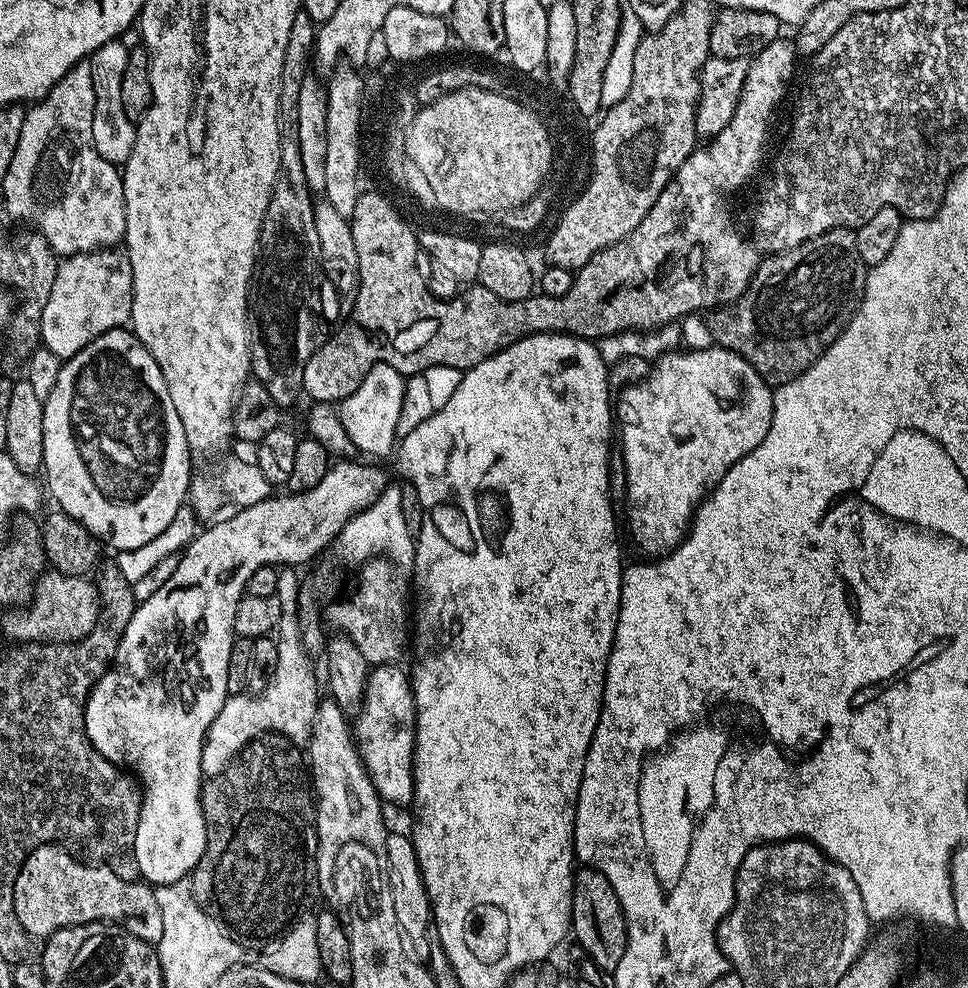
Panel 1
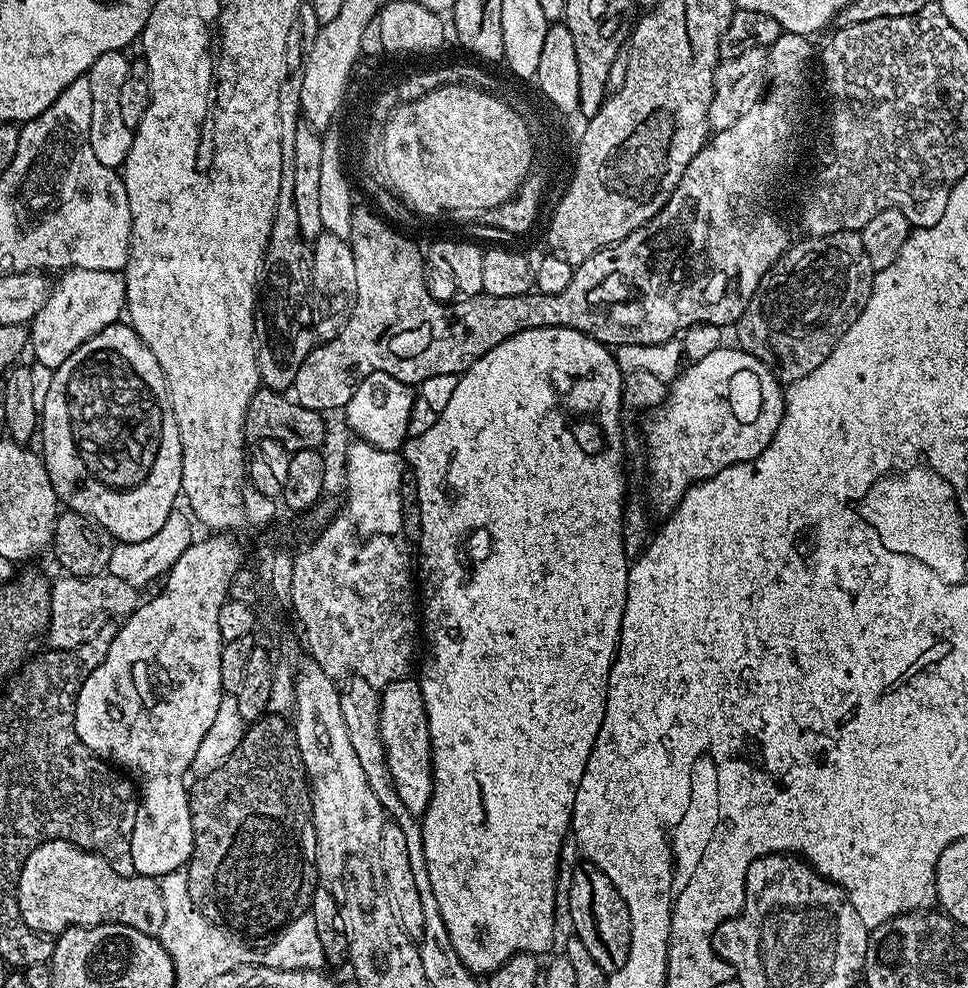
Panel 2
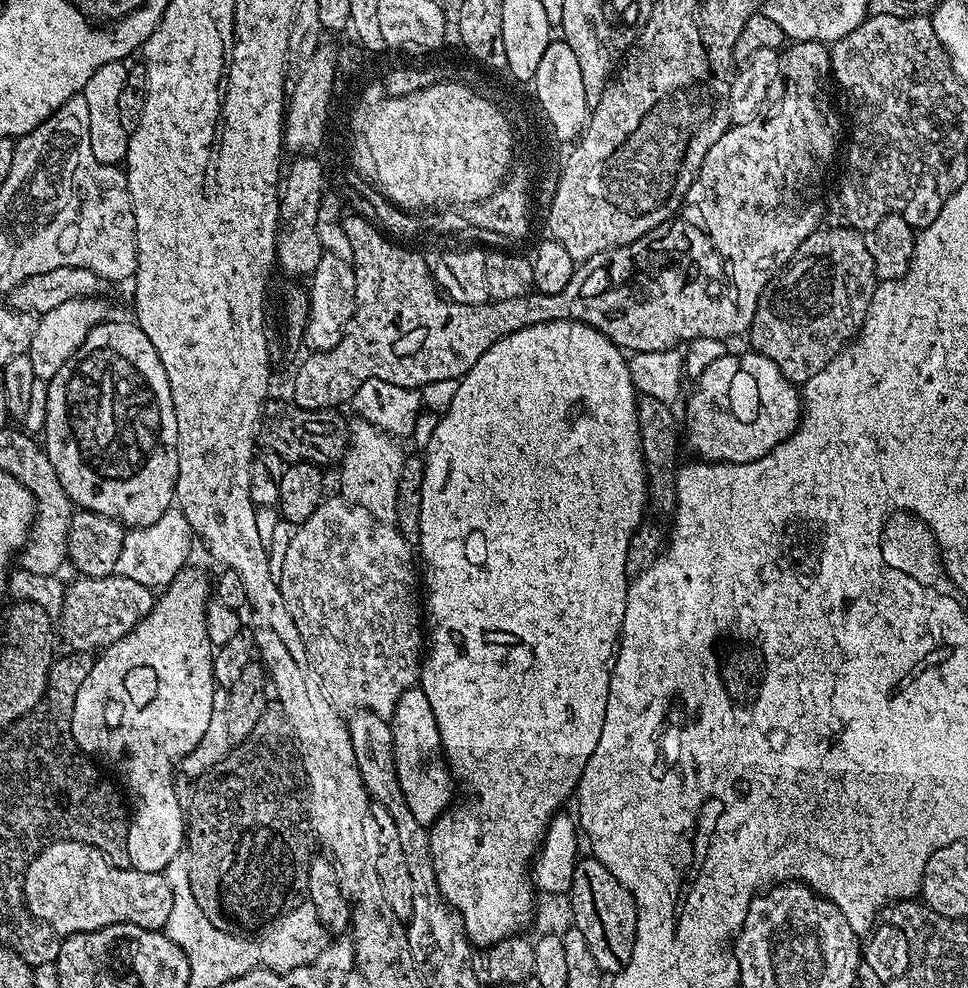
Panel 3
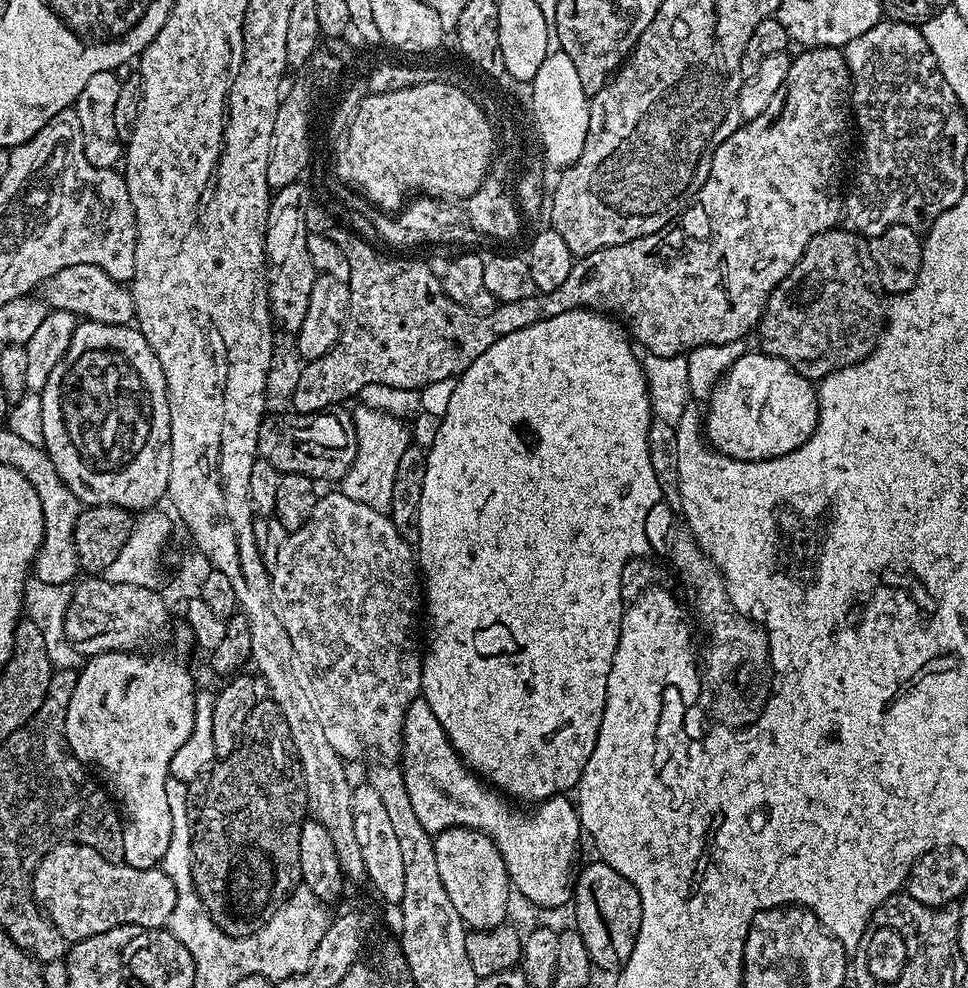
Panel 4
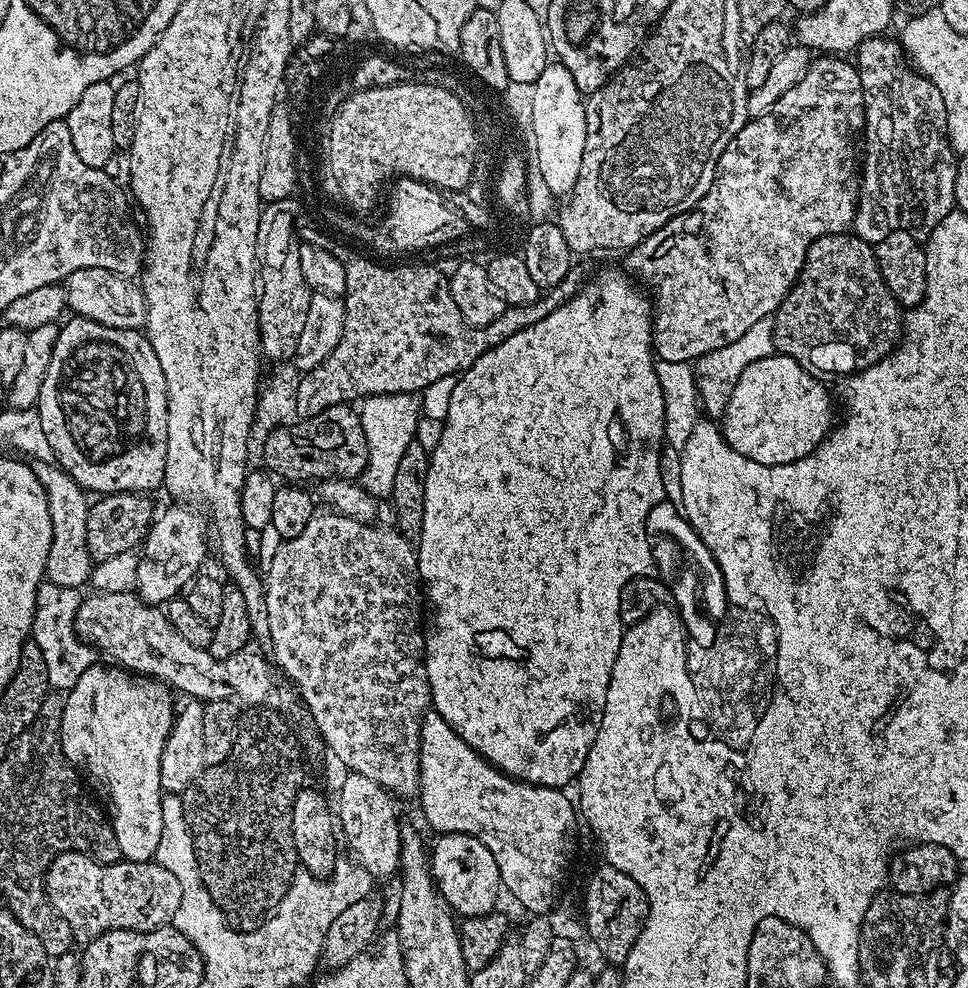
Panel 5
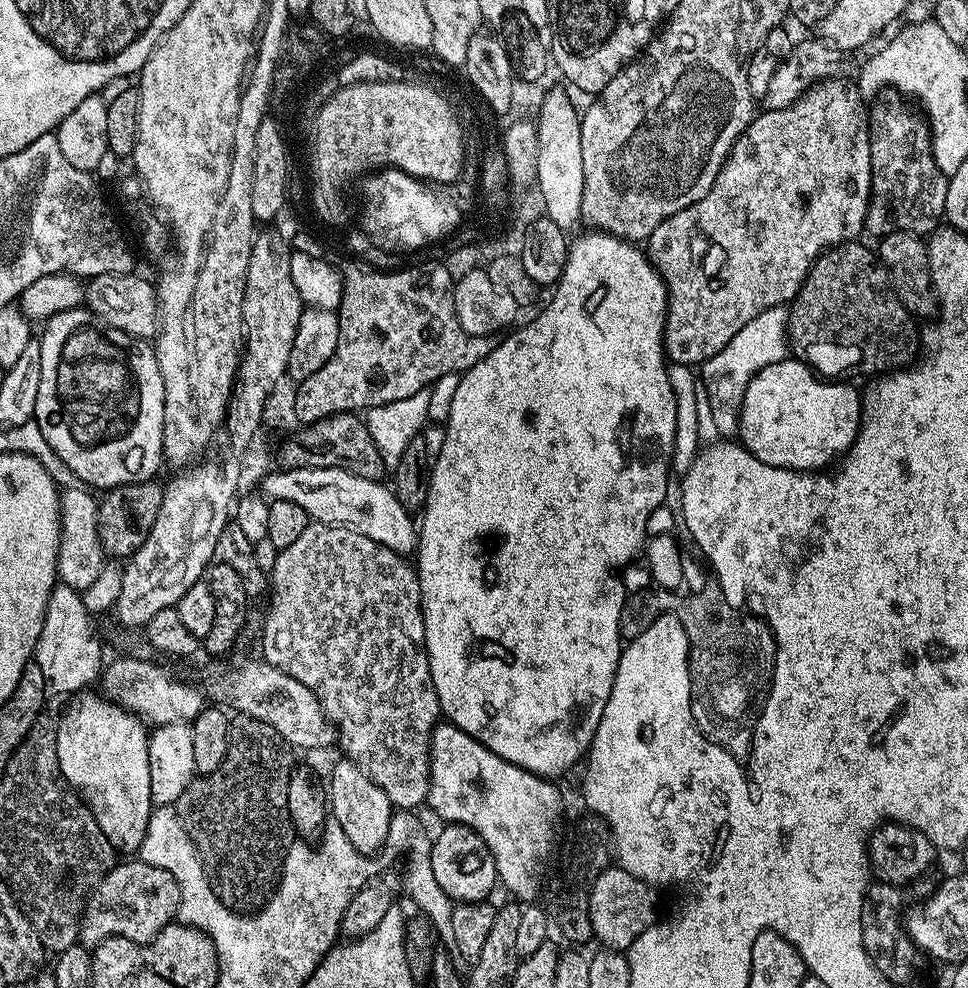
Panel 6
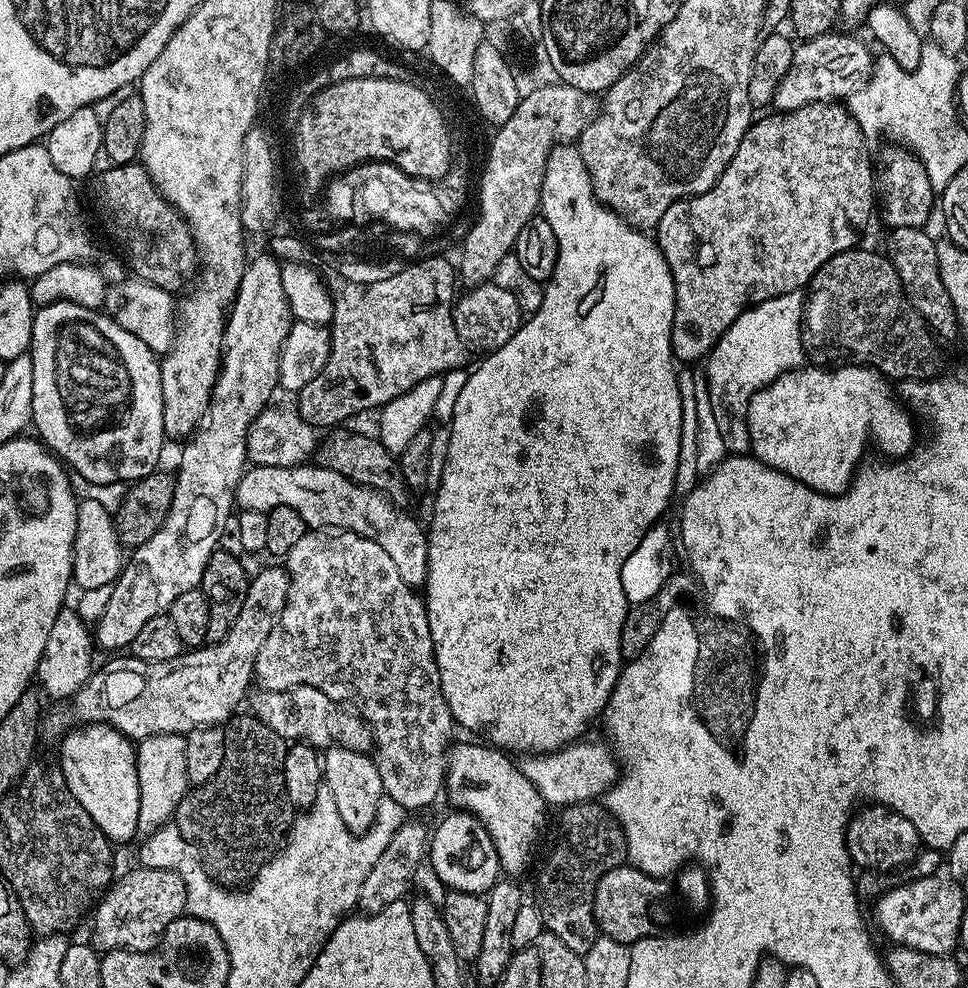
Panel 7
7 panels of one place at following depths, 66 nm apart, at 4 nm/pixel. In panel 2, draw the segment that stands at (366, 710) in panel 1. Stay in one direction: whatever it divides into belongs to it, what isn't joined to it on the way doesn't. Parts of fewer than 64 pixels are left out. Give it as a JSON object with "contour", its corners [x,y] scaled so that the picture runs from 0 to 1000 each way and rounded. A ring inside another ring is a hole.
{"contour":[[[426,687],[409,688],[393,700],[393,746],[411,808],[415,808],[426,826],[433,828],[446,807],[446,756],[440,731],[438,697],[433,687]]]}

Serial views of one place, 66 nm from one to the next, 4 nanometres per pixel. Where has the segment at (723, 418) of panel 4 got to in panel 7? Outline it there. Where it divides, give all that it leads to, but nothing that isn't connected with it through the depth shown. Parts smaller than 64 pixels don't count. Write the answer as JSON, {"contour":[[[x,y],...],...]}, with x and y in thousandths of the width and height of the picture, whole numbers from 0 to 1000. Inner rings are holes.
{"contour":[[[887,368],[847,371],[851,372],[822,372],[779,399],[773,412],[773,447],[776,461],[784,469],[829,488],[842,498],[869,502],[894,465],[893,456],[901,437],[905,440],[906,451],[917,461],[914,463],[933,464],[947,448],[946,433],[942,430],[943,418],[928,404],[917,382],[904,372]]]}

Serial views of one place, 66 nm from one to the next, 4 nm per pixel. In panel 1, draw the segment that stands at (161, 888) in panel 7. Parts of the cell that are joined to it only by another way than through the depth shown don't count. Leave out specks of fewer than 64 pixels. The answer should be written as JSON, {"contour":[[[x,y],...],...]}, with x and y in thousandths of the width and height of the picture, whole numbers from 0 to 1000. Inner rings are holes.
{"contour":[[[56,853],[45,854],[41,858],[37,858],[27,868],[27,872],[23,877],[23,881],[19,885],[19,889],[14,893],[14,921],[19,925],[19,933],[25,940],[32,945],[32,947],[38,949],[49,949],[55,947],[60,941],[65,939],[71,939],[72,937],[81,937],[82,935],[102,935],[104,933],[108,935],[120,935],[124,939],[130,940],[134,945],[138,945],[138,949],[147,949],[147,953],[151,953],[155,956],[162,956],[167,949],[167,920],[163,918],[163,909],[160,902],[152,894],[145,891],[127,891],[122,889],[122,885],[118,885],[118,881],[107,878],[103,872],[88,872],[74,865],[69,858]]]}

